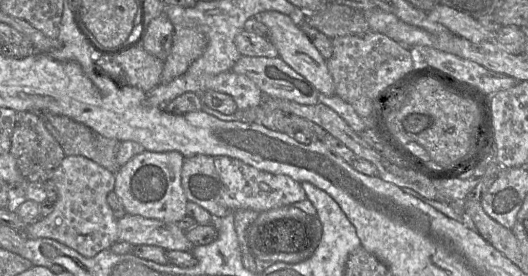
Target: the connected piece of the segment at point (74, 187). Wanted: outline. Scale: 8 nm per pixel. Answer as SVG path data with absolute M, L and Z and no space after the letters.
M65 156L53 173L51 180L58 190L55 207L47 217L39 218L36 222L27 225L23 230L27 238L50 238L76 250L81 255L92 258L99 252L109 249L118 240L118 219L114 216L107 196L115 187L115 174L82 156Z

